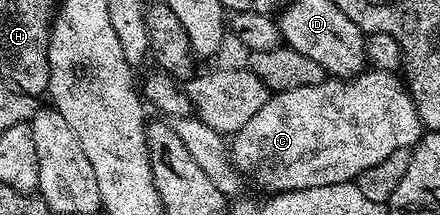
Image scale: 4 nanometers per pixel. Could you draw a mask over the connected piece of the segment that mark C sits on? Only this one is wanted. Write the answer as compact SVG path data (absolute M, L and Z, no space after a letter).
M365 71L351 79L326 79L312 87L272 93L262 111L251 116L237 133L231 134L230 158L240 176L275 195L306 187L355 182L362 171L374 167L374 163L382 163L386 155L399 149L411 150L421 136L418 111L407 84L396 73Z

